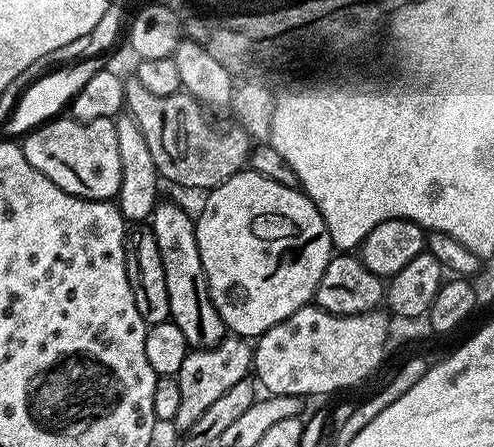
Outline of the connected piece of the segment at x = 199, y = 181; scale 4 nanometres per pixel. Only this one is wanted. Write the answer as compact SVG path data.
M131 79L125 83L124 100L127 113L140 127L156 171L164 182L184 188L198 188L204 192L220 186L245 167L252 147L247 134L237 126L230 126L215 134L208 123L209 115L187 91L181 90L164 97L153 96L142 84Z

